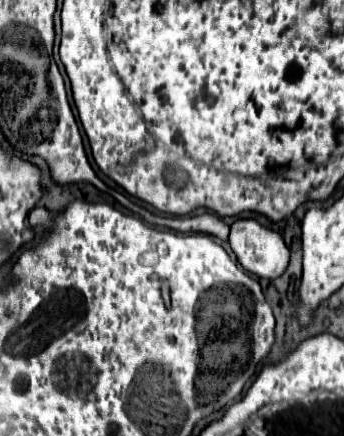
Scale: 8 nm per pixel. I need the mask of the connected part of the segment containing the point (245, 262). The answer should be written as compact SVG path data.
M239 218L239 220L235 220L231 224L229 244L231 244L231 250L235 252L239 264L245 270L249 270L249 272L253 272L253 274L257 274L261 278L273 280L277 276L281 276L285 272L287 264L289 264L289 248L285 246L281 234L267 228L267 226L263 226L255 218Z

